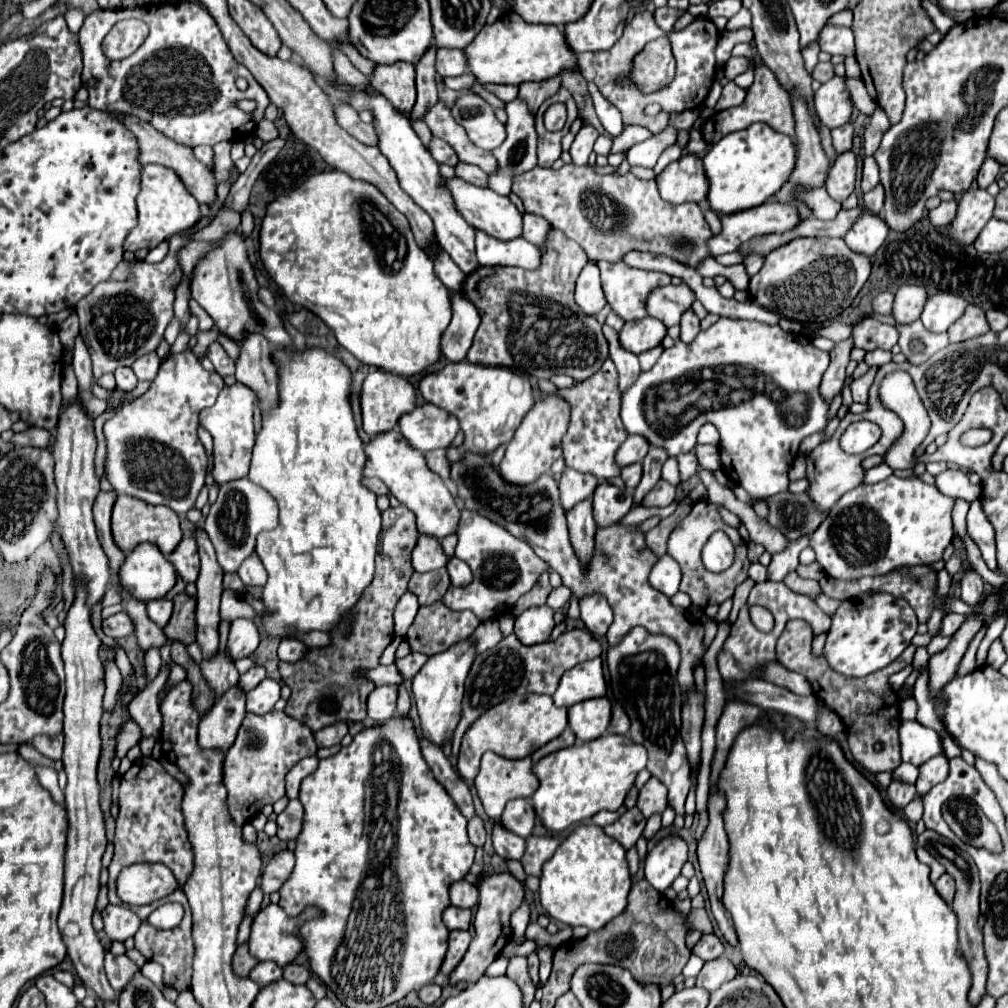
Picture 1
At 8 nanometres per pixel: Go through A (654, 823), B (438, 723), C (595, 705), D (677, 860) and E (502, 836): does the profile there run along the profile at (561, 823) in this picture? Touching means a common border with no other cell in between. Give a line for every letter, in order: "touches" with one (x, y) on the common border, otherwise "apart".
A: apart
B: apart
C: touches (591, 739)
D: apart
E: apart

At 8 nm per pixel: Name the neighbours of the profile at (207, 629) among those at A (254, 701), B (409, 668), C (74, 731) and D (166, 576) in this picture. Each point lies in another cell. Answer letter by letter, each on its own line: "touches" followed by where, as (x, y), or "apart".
A: apart
B: apart
C: apart
D: apart

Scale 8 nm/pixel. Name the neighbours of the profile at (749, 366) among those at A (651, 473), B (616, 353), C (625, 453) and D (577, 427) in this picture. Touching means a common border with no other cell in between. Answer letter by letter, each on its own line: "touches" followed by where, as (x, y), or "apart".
A: touches (662, 447)
B: touches (632, 381)
C: touches (643, 437)
D: touches (620, 415)

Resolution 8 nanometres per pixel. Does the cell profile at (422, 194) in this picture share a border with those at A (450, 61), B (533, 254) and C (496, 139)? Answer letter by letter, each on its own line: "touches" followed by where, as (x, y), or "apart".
A: apart
B: touches (475, 248)
C: apart

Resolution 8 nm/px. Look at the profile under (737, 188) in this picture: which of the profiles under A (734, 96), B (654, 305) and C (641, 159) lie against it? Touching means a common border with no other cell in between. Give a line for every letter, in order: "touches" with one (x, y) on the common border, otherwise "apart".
A: apart
B: apart
C: apart

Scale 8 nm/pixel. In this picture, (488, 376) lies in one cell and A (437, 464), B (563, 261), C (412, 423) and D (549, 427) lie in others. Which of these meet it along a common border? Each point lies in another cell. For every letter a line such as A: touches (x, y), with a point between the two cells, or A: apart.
A: touches (446, 456)
B: touches (500, 365)
C: touches (446, 411)
D: touches (520, 421)

